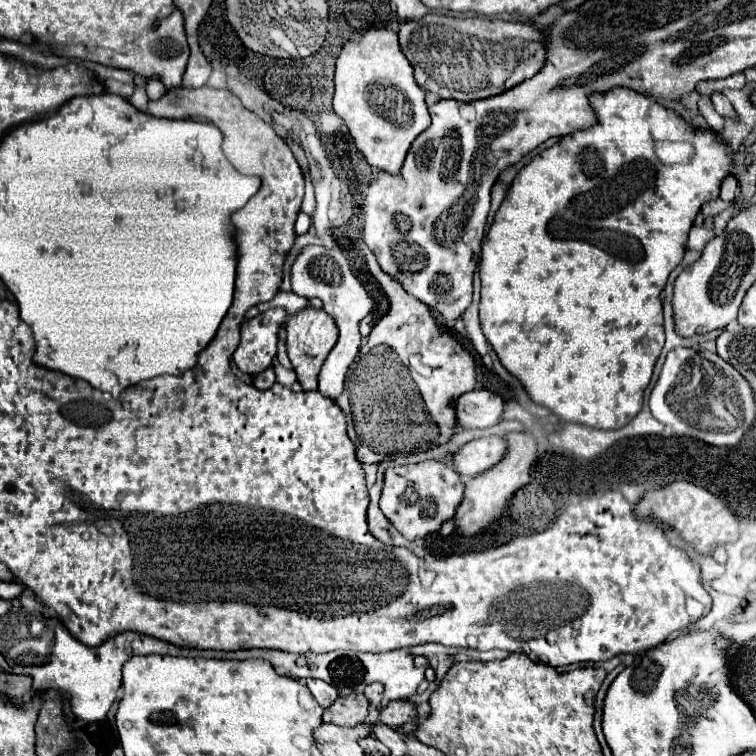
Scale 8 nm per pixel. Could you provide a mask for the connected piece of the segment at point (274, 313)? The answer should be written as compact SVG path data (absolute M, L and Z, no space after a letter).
M274 307L242 323L242 339L234 353L234 363L242 373L258 375L268 369L276 357L278 331L286 323L286 309Z

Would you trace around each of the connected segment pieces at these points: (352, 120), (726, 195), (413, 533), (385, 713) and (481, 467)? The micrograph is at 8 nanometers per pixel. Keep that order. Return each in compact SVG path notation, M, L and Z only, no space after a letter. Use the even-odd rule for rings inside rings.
M374 27L360 35L362 37L348 41L338 55L336 77L334 77L336 83L334 111L346 121L346 127L356 143L356 149L366 157L368 165L372 165L378 171L398 175L412 141L430 127L430 115L424 101L424 91L416 85L412 65L408 65L408 59L402 55L394 31Z
M734 175L726 177L726 179L724 179L724 183L722 183L722 193L720 193L720 197L722 197L724 201L734 201L736 187L738 187L738 179L736 179Z
M424 461L416 465L394 465L384 475L384 489L380 497L380 509L386 519L398 529L408 541L424 539L426 535L438 533L442 523L456 515L458 505L464 497L462 477L440 461Z
M390 701L380 711L380 721L392 721L392 729L398 729L406 721L416 719L416 707L408 701Z
M480 437L462 445L454 453L454 469L464 477L476 477L506 455L506 439L502 437Z

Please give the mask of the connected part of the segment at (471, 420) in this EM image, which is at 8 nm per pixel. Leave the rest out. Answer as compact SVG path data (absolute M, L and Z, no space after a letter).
M476 389L460 395L454 403L456 421L462 429L486 429L500 421L504 401L488 389Z

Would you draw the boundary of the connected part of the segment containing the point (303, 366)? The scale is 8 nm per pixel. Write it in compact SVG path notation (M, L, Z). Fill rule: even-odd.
M306 307L302 311L298 311L296 315L292 315L286 323L286 349L288 349L288 357L292 361L292 367L298 375L298 381L302 385L304 391L314 391L318 387L318 373L320 367L326 359L326 355L330 353L330 349L336 345L338 341L338 327L332 321L332 317L328 313L324 313L324 309L314 309L314 307Z

